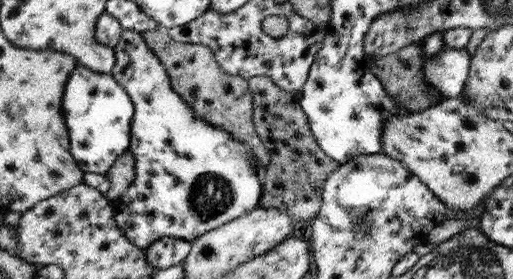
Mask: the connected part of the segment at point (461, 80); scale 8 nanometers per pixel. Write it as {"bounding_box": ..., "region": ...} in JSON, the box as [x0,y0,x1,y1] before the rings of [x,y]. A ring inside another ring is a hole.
{"bounding_box":[423,47,471,98],"region":[[[444,47],[438,57],[423,57],[425,82],[436,88],[445,98],[459,98],[468,80],[471,56],[468,49]]]}

